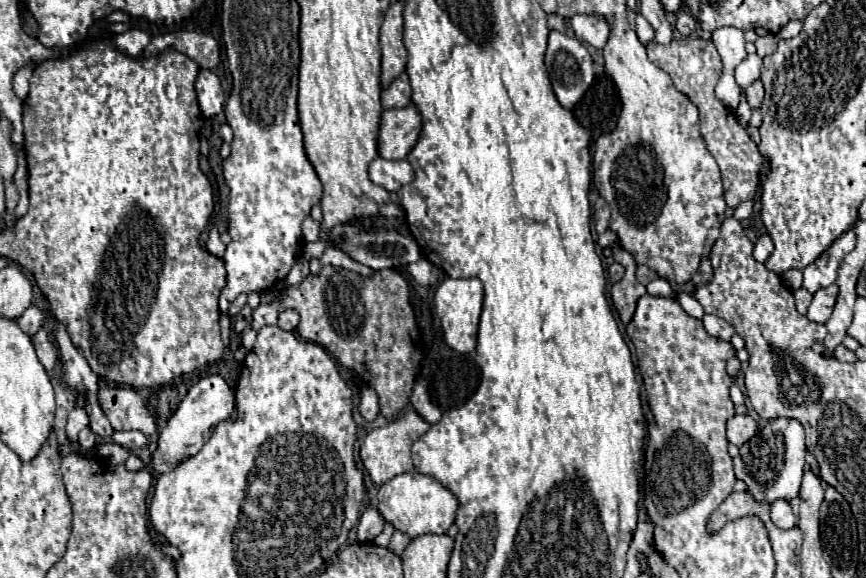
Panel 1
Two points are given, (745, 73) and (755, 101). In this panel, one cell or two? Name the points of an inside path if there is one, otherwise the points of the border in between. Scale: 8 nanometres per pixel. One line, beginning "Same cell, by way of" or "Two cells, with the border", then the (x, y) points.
Two cells, with the border (743, 93), (747, 90), (747, 87), (751, 85), (753, 81), (760, 79)

